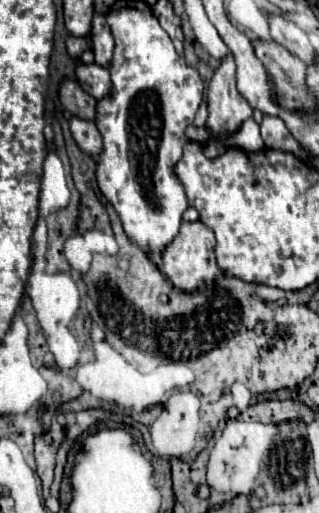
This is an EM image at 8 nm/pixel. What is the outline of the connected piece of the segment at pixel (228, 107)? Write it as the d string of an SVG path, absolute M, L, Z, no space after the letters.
M227 55L219 69L215 71L213 79L209 81L209 87L207 87L207 109L209 109L209 117L207 117L207 131L211 135L211 139L207 139L203 143L203 153L207 155L207 159L217 159L219 155L223 155L223 151L229 151L231 147L225 143L227 137L235 135L239 129L241 129L241 123L245 119L251 117L253 109L251 105L243 99L243 95L239 95L237 87L235 87L235 61L233 61L233 55Z

